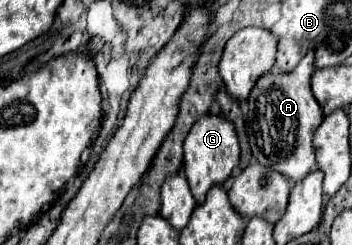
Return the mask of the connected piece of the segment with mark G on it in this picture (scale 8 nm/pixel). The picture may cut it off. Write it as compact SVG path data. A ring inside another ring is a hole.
M206 115L196 121L192 131L184 141L184 175L196 203L204 203L208 191L214 185L222 185L240 161L240 147L234 125L222 115Z

